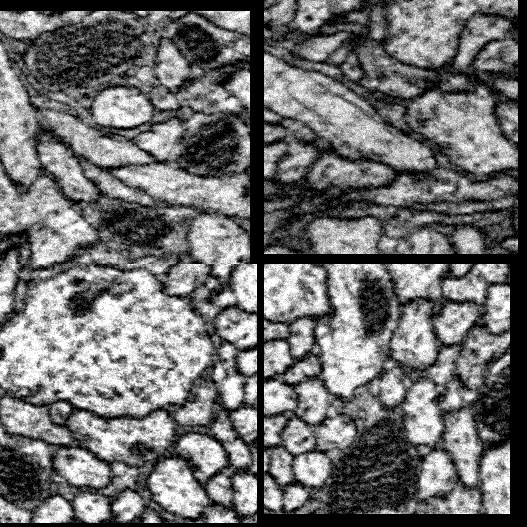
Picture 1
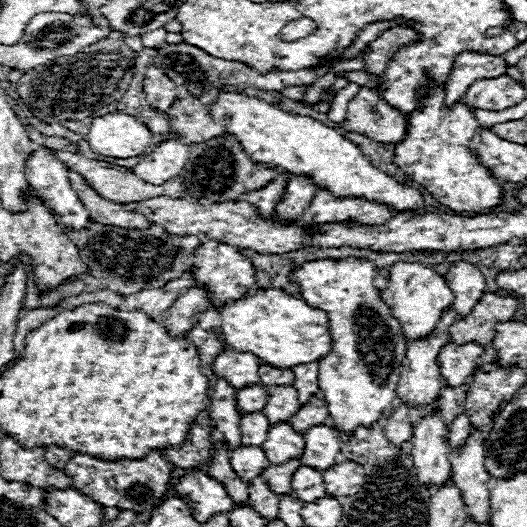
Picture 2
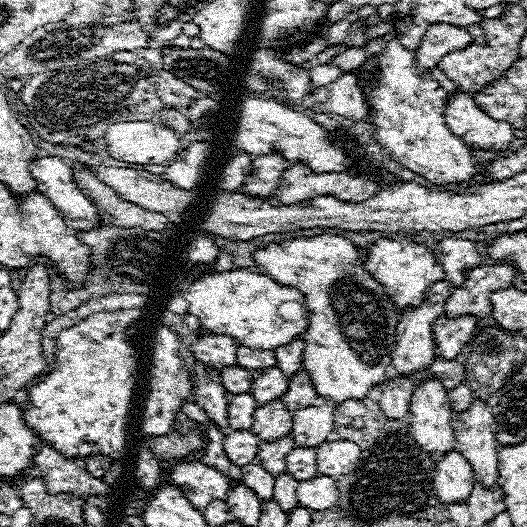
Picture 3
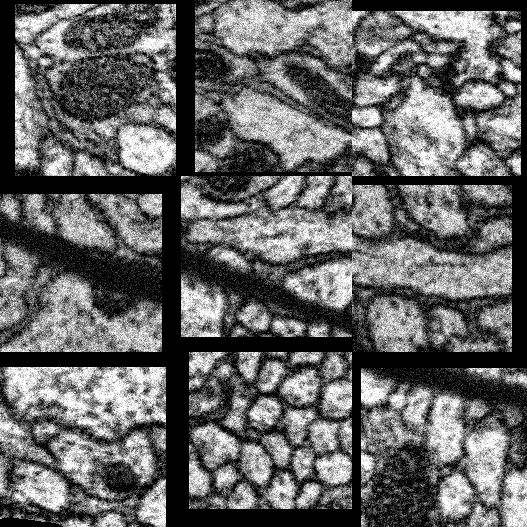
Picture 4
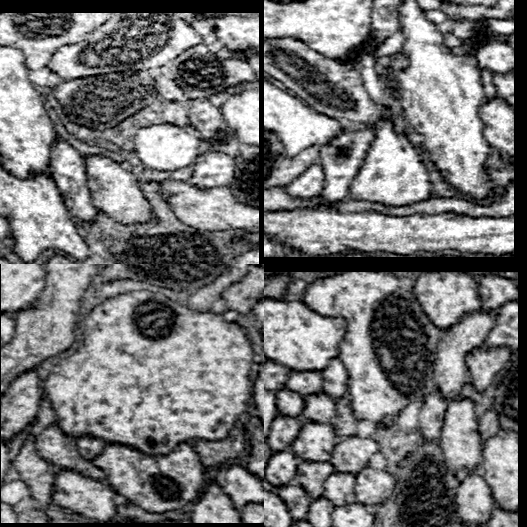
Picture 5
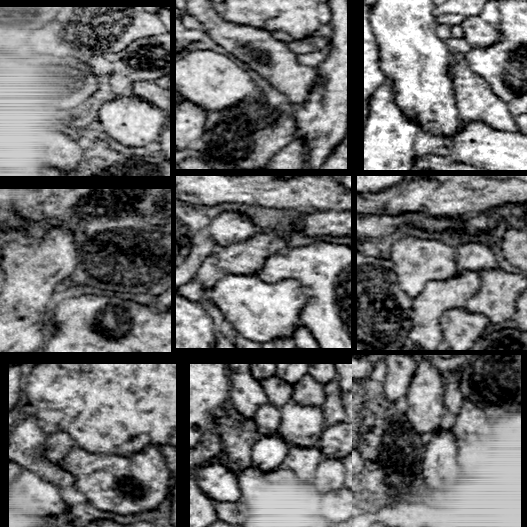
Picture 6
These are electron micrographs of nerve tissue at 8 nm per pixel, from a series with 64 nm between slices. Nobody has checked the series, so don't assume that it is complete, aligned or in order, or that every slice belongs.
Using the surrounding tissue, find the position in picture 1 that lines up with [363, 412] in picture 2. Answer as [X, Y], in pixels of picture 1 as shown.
[357, 364]

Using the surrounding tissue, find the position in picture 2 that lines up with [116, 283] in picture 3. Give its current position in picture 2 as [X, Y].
[89, 273]

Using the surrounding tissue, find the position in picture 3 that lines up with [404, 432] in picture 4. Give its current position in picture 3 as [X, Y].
[386, 415]

